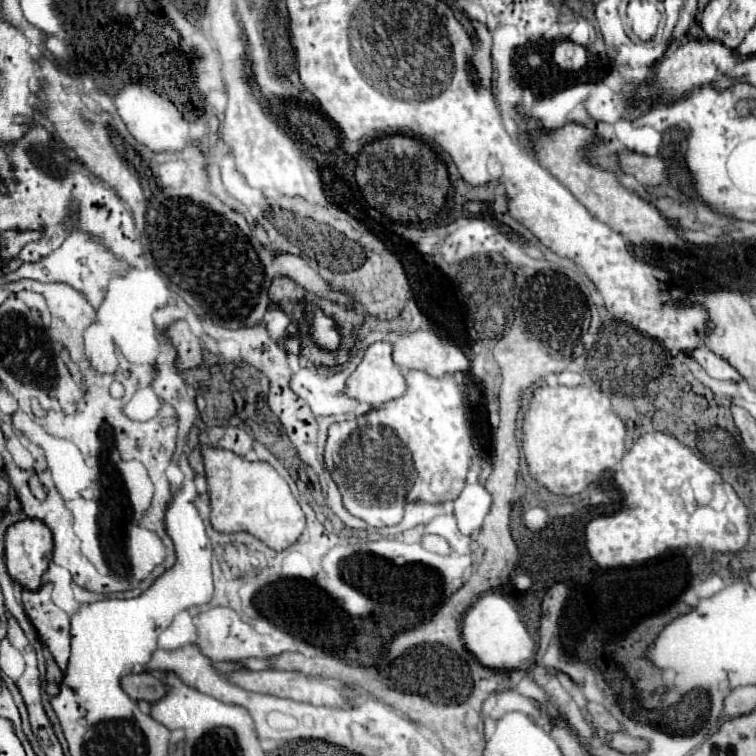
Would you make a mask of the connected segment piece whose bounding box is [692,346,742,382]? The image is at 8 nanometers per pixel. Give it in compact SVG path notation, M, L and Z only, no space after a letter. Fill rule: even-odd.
M700 346L692 352L692 356L700 362L700 366L718 380L732 380L738 382L742 376L738 374L738 370L734 366L730 366L728 362L724 362L724 358L720 358L718 354L712 354L712 350L708 350L706 346Z

